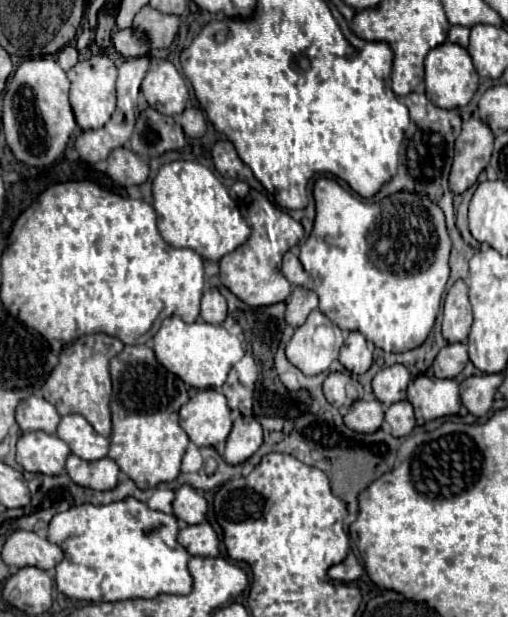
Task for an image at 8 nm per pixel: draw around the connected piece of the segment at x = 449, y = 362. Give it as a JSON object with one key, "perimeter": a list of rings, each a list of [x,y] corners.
{"perimeter":[[[448,344],[444,346],[434,360],[434,376],[436,378],[456,378],[468,362],[468,346],[466,344]]]}

